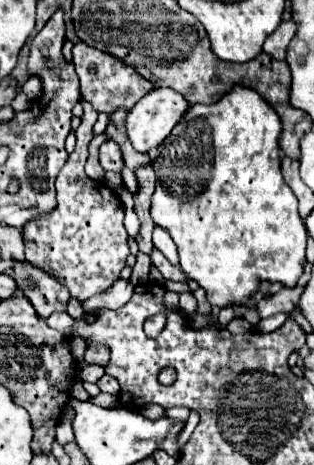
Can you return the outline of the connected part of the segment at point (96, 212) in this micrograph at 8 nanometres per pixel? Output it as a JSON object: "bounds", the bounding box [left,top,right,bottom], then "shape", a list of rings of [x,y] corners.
{"bounds":[22,99,130,301],"shape":[[[84,99],[80,103],[84,115],[80,127],[76,129],[76,147],[56,179],[58,205],[52,211],[28,221],[22,227],[22,235],[26,245],[26,261],[52,273],[62,285],[68,287],[72,297],[86,301],[88,297],[108,289],[120,277],[130,249],[128,233],[124,229],[122,201],[104,183],[98,183],[84,173],[88,143],[94,137],[92,127],[98,113]]]}

